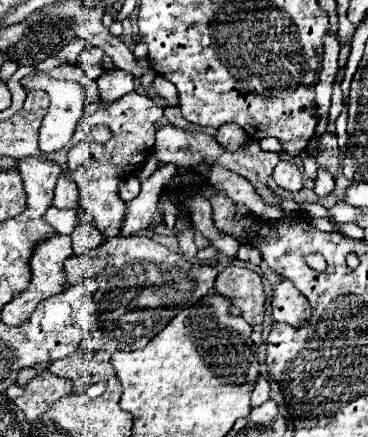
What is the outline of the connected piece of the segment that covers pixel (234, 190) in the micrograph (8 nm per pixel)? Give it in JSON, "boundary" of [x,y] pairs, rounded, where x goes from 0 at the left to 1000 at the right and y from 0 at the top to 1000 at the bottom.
{"boundary":[[[601,378],[573,382],[563,419],[579,423],[584,437],[606,437],[633,465],[666,465],[709,506],[753,506],[774,492],[758,474],[726,474],[709,446],[688,432],[688,423],[666,405],[622,387],[601,387]]]}

